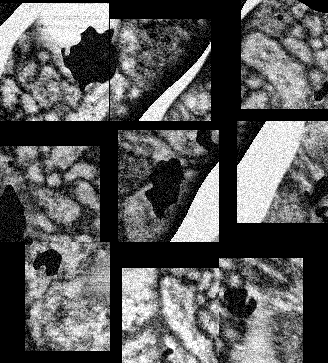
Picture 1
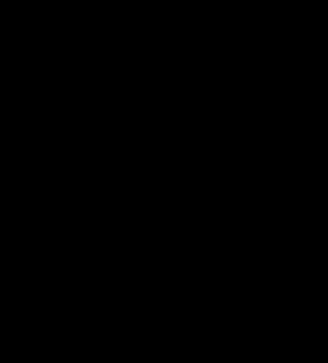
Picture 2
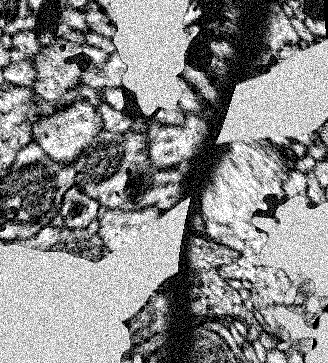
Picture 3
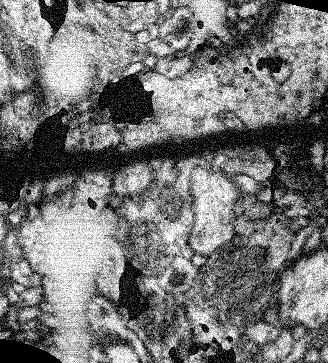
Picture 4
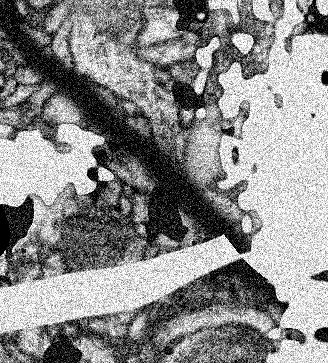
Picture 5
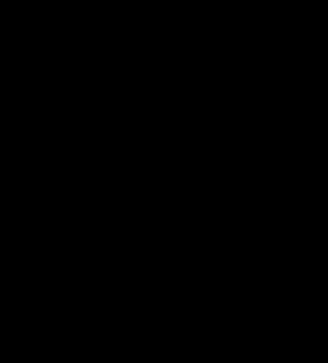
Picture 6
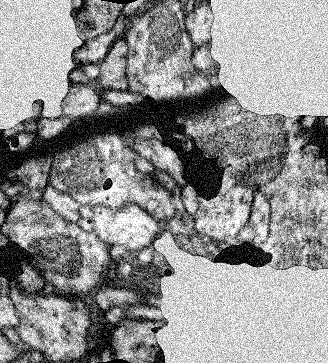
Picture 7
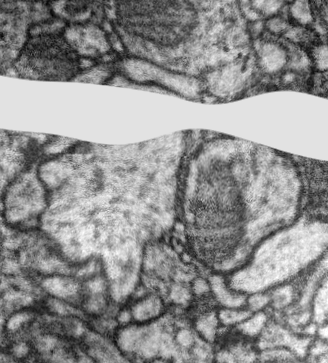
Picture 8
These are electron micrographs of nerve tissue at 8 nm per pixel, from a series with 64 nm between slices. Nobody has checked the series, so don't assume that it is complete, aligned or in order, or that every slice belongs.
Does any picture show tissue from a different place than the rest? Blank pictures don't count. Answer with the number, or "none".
8

